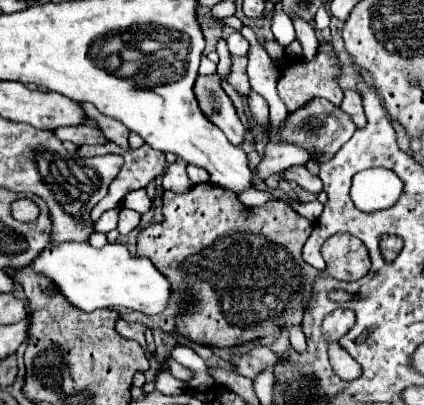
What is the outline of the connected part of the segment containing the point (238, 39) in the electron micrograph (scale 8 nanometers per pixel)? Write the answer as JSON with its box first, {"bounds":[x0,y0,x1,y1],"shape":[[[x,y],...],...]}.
{"bounds":[227,33,249,55],"shape":[[[233,33],[227,37],[229,53],[231,55],[247,55],[249,53],[249,41],[241,33]]]}

